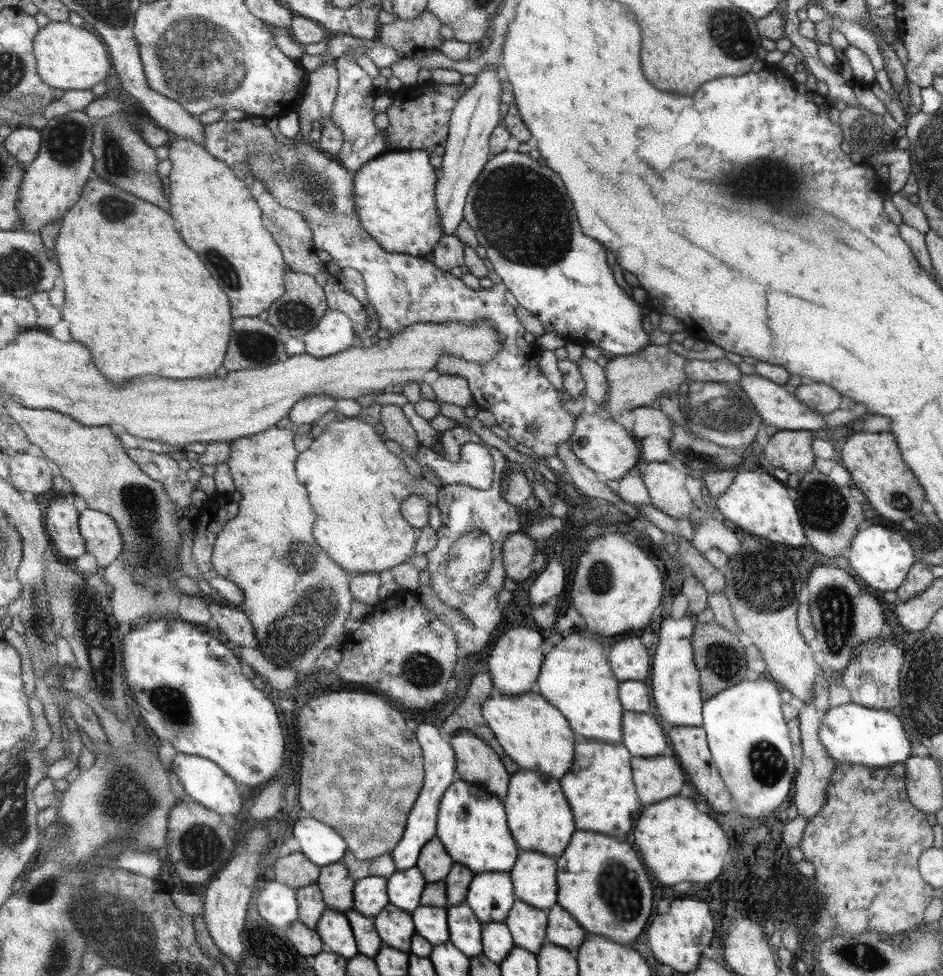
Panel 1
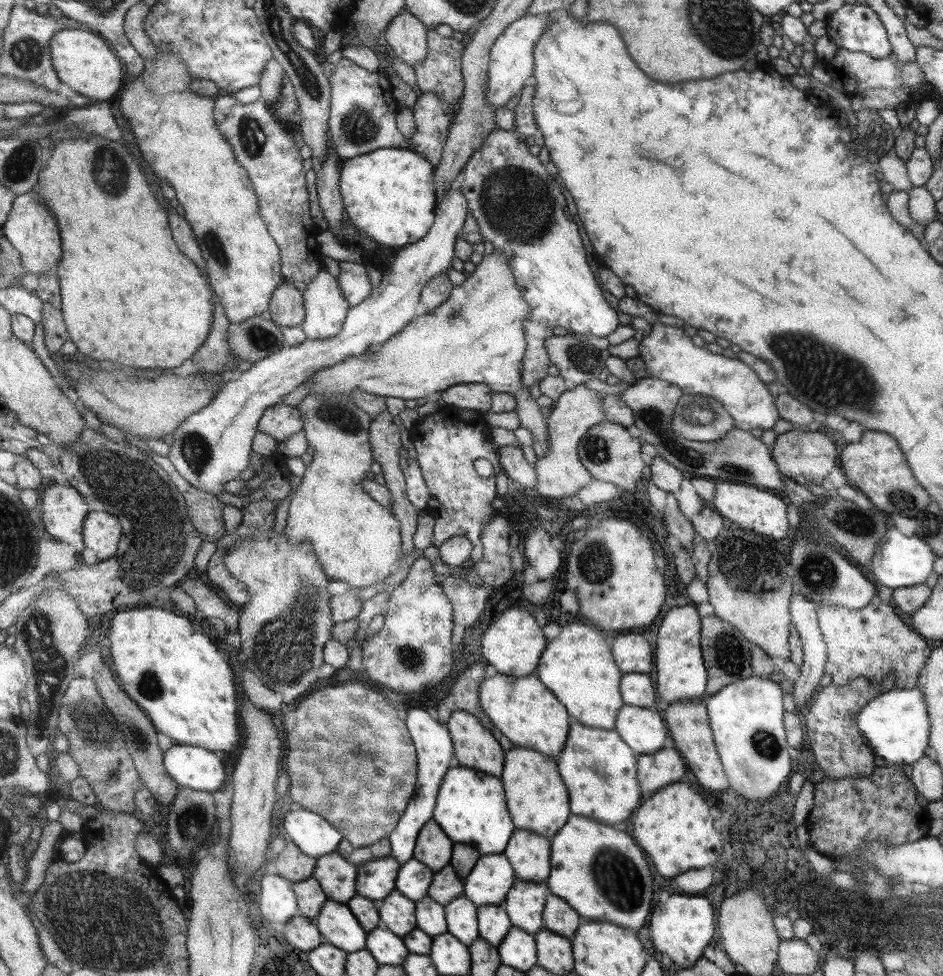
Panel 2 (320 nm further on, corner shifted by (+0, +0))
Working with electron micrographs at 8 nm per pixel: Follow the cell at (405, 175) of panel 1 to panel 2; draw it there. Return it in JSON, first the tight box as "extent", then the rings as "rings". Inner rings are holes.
{"extent":[341,150,439,248],"rings":[[[380,150],[343,161],[341,193],[352,223],[361,232],[386,247],[403,248],[427,236],[436,219],[439,203],[435,190],[436,168],[411,150]]]}

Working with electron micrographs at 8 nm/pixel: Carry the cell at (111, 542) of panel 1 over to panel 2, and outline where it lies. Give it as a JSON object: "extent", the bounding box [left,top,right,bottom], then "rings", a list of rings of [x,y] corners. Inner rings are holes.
{"extent":[84,511,123,561],"rings":[[[91,511],[84,526],[86,547],[96,553],[98,561],[110,559],[118,551],[123,531],[119,520],[105,511]]]}

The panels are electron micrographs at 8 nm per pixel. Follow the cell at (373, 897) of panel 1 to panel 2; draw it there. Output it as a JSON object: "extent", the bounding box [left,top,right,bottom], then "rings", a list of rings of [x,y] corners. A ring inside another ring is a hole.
{"extent":[358,857,403,903],"rings":[[[379,857],[358,866],[358,894],[378,903],[396,890],[403,864],[395,857]]]}

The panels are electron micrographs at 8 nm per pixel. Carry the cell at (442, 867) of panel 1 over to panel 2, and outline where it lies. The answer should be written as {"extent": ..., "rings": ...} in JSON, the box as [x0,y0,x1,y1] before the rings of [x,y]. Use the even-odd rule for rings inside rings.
{"extent":[414,818,454,873],"rings":[[[433,818],[419,833],[414,858],[423,861],[423,864],[438,873],[452,861],[454,843],[454,840],[451,840],[451,837]]]}

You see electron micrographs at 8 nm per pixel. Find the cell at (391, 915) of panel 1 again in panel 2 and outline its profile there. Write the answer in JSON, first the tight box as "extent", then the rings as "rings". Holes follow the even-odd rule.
{"extent":[379,889,418,937],"rings":[[[396,889],[391,892],[387,898],[381,900],[379,907],[383,928],[391,929],[402,937],[418,928],[417,904],[401,891]]]}

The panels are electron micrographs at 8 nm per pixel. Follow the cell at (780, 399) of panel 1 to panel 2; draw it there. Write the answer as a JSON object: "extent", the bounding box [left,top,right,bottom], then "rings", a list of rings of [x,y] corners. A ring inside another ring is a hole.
{"extent":[639,323,779,431],"rings":[[[659,323],[650,325],[650,332],[639,342],[639,360],[643,362],[647,378],[658,378],[676,386],[681,394],[713,399],[727,411],[736,429],[749,431],[751,428],[769,430],[779,419],[773,396],[765,390],[765,383],[755,376],[755,371],[743,361],[711,354],[691,344],[691,340],[679,328]]]}

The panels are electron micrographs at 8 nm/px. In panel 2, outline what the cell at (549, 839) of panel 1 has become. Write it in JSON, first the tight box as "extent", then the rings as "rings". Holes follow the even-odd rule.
{"extent":[501,747,570,838],"rings":[[[512,747],[506,752],[501,773],[511,822],[517,829],[539,833],[551,838],[569,818],[570,808],[564,780],[558,773],[555,758],[531,749]]]}

